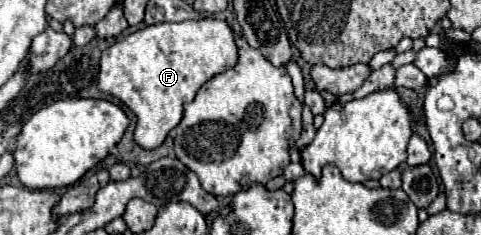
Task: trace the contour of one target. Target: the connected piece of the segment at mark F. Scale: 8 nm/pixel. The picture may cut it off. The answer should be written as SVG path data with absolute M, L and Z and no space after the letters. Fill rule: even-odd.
M202 17L196 21L184 21L184 23L160 23L160 25L142 27L136 33L130 33L122 41L116 41L114 45L102 51L98 87L104 93L118 97L122 103L126 103L136 113L138 117L138 125L134 131L136 143L144 149L156 149L164 143L166 135L180 123L182 105L192 101L196 91L210 77L232 69L236 63L238 63L236 37L226 19Z

